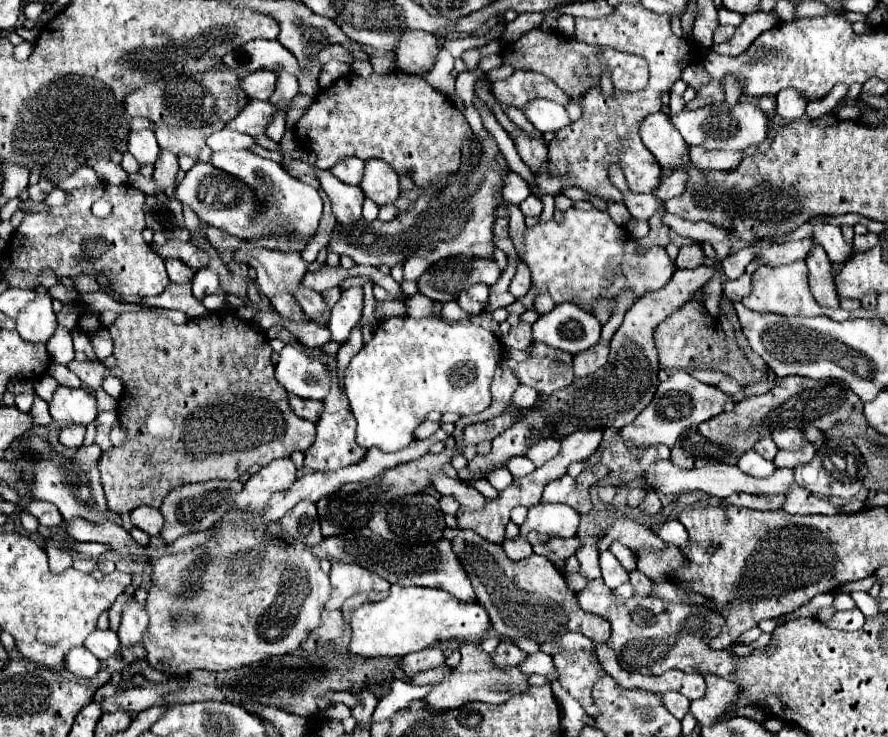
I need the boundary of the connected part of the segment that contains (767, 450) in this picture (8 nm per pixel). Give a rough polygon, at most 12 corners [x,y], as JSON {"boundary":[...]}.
{"boundary":[[771,437],[761,439],[753,449],[767,461],[779,451]]}

